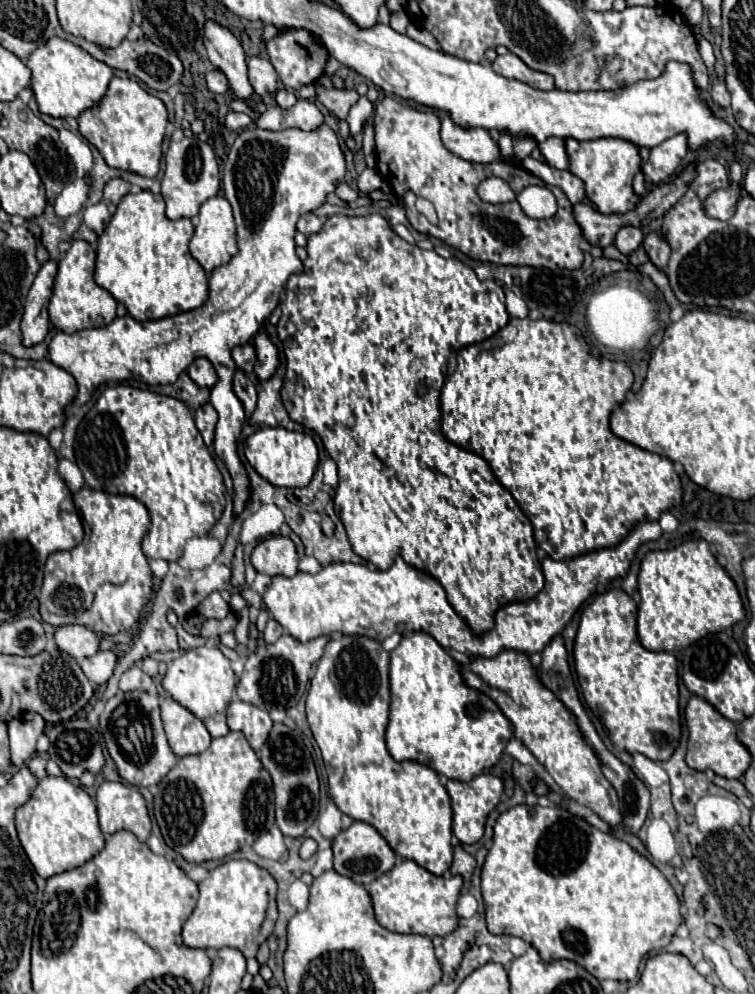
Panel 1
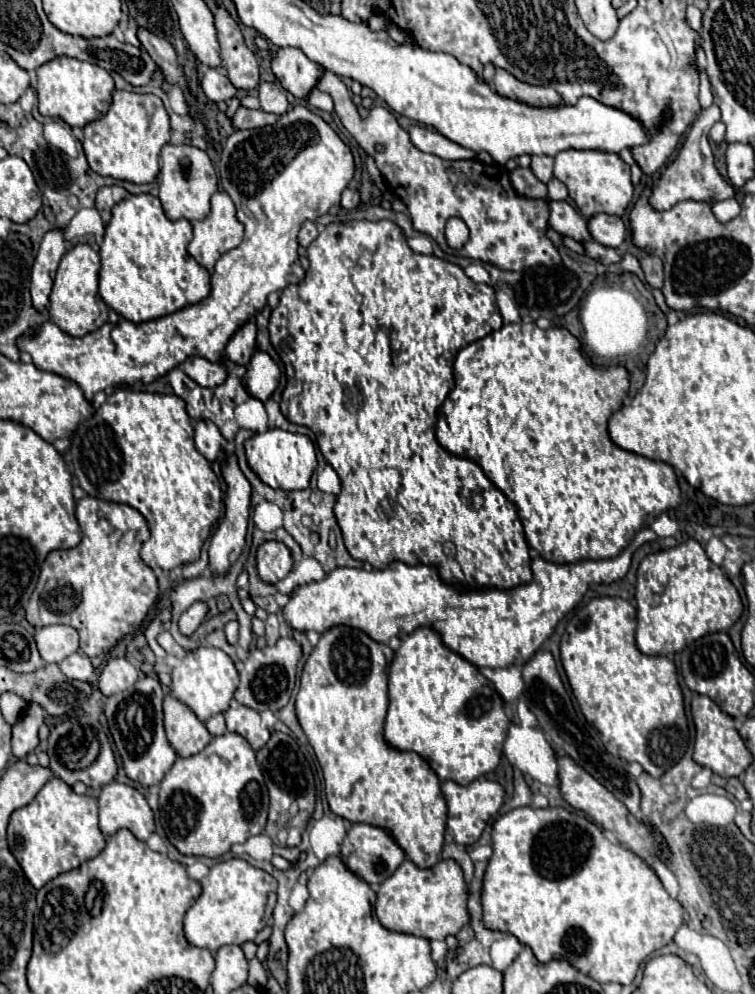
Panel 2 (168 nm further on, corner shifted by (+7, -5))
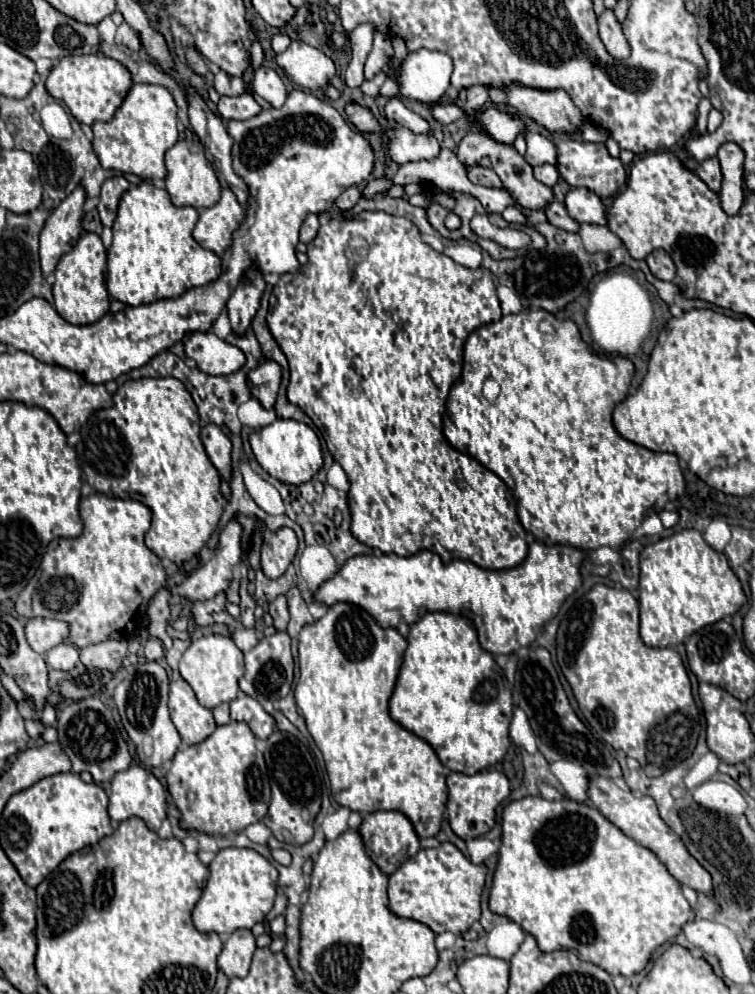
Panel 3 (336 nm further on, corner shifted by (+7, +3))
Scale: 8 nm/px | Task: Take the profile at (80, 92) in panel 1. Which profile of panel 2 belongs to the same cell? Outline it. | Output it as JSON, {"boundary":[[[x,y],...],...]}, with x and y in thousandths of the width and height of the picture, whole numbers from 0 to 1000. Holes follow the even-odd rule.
{"boundary":[[[73,57],[62,63],[57,63],[52,69],[49,69],[49,98],[52,98],[52,114],[57,118],[78,118],[83,120],[89,126],[94,128],[113,128],[115,124],[136,118],[147,106],[147,94],[152,92],[152,86],[150,86],[150,79],[147,75],[123,65],[123,63],[115,63],[115,61],[105,61],[105,59],[97,59],[97,57]]]}

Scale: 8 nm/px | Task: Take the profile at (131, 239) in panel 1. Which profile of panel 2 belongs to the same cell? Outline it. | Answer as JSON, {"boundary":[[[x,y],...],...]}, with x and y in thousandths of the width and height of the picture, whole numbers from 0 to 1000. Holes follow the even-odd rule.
{"boundary":[[[187,194],[158,202],[131,248],[131,297],[136,303],[168,323],[187,325],[226,317],[272,301],[279,293],[277,273],[248,255],[253,238],[250,222],[224,222],[208,198]]]}

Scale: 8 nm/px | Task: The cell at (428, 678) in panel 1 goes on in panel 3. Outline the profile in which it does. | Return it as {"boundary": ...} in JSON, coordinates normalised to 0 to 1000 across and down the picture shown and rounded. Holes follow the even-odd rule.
{"boundary":[[[563,617],[544,629],[531,677],[518,701],[518,721],[563,743],[597,776],[629,780],[656,770],[674,754],[679,703],[650,657],[632,643],[624,623],[600,617]],[[664,681],[664,703],[661,703]]]}

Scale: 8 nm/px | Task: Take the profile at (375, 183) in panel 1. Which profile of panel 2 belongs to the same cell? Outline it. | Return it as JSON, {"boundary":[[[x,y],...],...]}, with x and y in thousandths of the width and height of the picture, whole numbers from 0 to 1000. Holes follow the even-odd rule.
{"boundary":[[[457,190],[452,196],[454,210],[473,210],[475,208],[475,192],[473,190]]]}

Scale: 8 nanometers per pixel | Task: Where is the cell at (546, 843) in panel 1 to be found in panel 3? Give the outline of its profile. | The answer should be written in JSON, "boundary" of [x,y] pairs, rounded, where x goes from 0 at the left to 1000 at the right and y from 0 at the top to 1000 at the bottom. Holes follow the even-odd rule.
{"boundary":[[[693,802],[685,806],[677,806],[666,816],[666,842],[664,842],[664,854],[661,854],[661,870],[653,880],[650,900],[648,900],[648,912],[653,919],[672,921],[682,929],[693,933],[693,937],[703,939],[711,945],[714,955],[719,957],[735,957],[735,955],[751,955],[759,957],[767,965],[783,967],[793,973],[799,973],[809,981],[841,981],[854,975],[860,969],[865,957],[875,953],[881,947],[897,943],[902,939],[902,933],[921,923],[913,906],[907,904],[902,896],[902,888],[883,876],[883,872],[870,864],[865,856],[846,850],[836,842],[830,842],[820,832],[815,832],[809,826],[799,822],[799,818],[788,812],[777,812],[772,808],[748,804],[748,806],[725,806],[719,802]]]}

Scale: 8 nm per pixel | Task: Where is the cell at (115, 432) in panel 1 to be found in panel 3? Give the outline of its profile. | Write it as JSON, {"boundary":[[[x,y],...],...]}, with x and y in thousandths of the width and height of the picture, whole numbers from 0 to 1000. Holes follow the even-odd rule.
{"boundary":[[[195,379],[163,385],[152,397],[152,407],[128,413],[115,430],[107,430],[107,444],[99,448],[107,472],[115,486],[142,500],[179,502],[195,508],[203,516],[200,532],[192,538],[192,548],[211,560],[224,562],[234,568],[264,558],[269,548],[285,534],[290,520],[298,510],[298,500],[290,494],[290,474],[277,464],[272,450],[266,446],[266,424],[261,407],[245,387],[232,379]]]}

